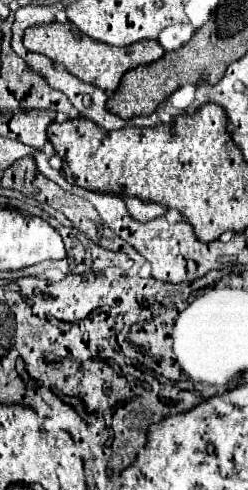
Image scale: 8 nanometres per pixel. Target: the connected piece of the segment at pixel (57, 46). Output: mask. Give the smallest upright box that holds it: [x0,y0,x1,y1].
[23,21,165,93]

